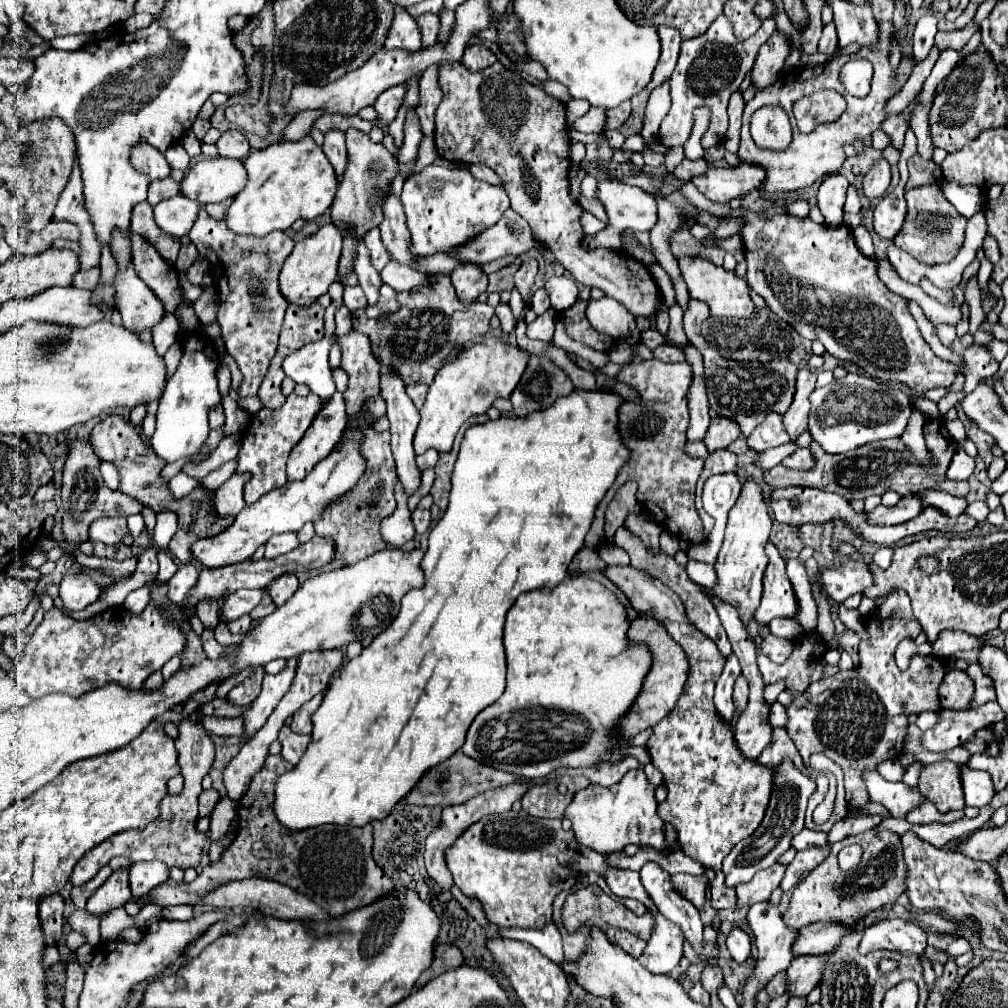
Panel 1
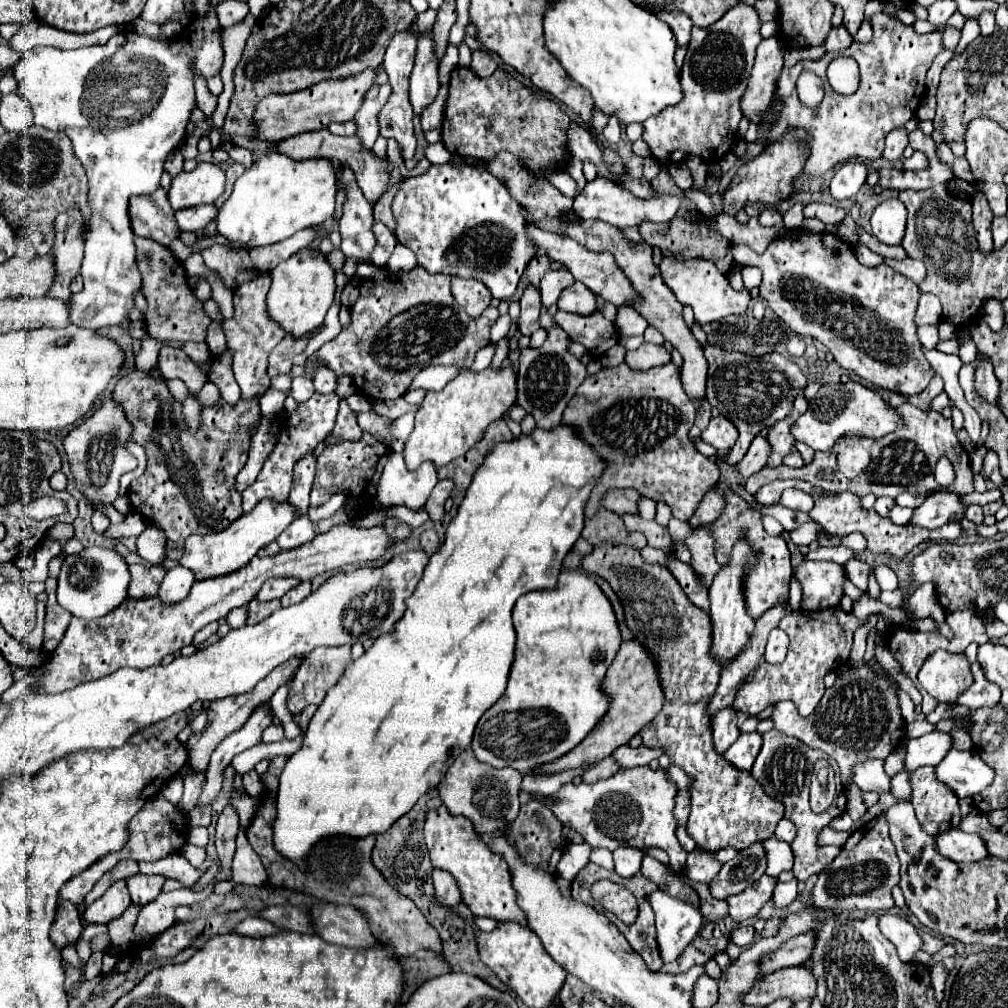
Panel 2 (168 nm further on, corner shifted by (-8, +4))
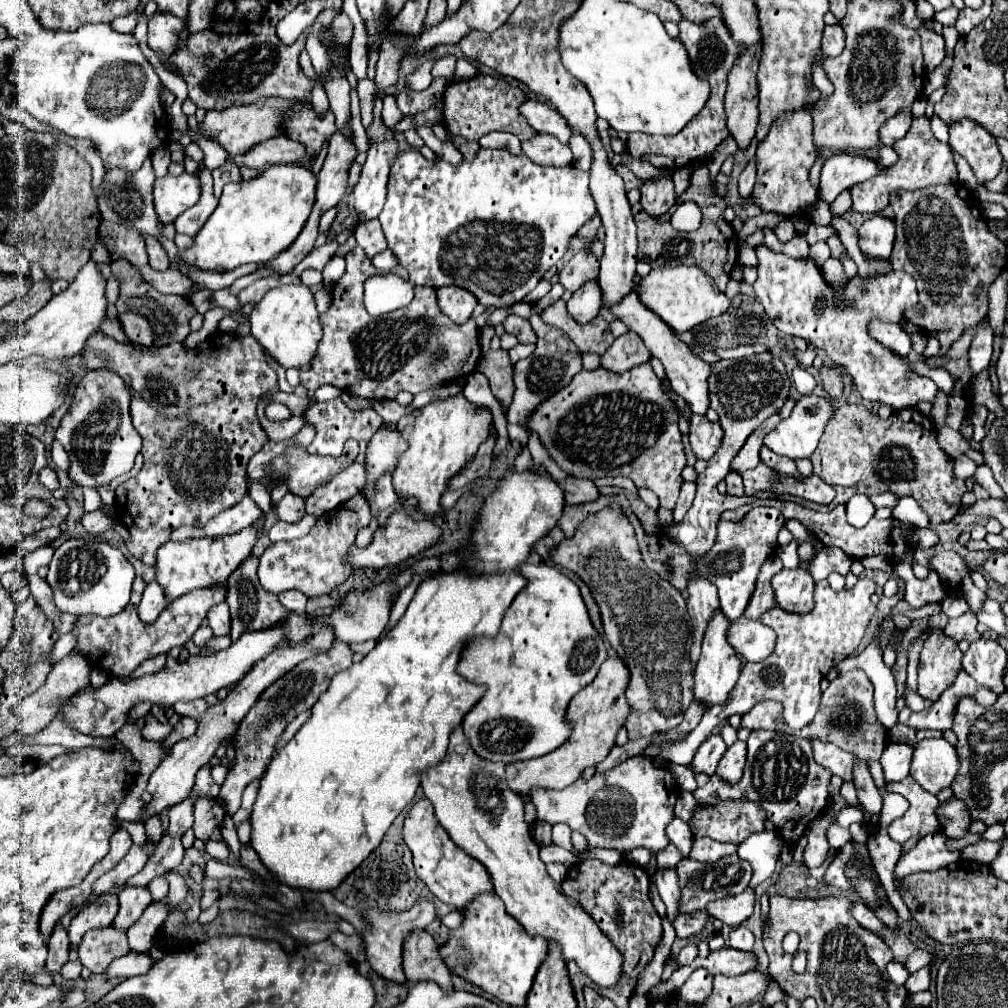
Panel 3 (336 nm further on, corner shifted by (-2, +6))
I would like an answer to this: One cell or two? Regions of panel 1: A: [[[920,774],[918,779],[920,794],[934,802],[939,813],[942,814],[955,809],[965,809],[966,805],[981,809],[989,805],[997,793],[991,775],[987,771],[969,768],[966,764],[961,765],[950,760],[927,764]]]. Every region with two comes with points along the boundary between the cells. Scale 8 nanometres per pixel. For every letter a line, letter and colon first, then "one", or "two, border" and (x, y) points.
A: two, border (962, 765), (959, 768), (959, 778), (962, 783), (965, 806)

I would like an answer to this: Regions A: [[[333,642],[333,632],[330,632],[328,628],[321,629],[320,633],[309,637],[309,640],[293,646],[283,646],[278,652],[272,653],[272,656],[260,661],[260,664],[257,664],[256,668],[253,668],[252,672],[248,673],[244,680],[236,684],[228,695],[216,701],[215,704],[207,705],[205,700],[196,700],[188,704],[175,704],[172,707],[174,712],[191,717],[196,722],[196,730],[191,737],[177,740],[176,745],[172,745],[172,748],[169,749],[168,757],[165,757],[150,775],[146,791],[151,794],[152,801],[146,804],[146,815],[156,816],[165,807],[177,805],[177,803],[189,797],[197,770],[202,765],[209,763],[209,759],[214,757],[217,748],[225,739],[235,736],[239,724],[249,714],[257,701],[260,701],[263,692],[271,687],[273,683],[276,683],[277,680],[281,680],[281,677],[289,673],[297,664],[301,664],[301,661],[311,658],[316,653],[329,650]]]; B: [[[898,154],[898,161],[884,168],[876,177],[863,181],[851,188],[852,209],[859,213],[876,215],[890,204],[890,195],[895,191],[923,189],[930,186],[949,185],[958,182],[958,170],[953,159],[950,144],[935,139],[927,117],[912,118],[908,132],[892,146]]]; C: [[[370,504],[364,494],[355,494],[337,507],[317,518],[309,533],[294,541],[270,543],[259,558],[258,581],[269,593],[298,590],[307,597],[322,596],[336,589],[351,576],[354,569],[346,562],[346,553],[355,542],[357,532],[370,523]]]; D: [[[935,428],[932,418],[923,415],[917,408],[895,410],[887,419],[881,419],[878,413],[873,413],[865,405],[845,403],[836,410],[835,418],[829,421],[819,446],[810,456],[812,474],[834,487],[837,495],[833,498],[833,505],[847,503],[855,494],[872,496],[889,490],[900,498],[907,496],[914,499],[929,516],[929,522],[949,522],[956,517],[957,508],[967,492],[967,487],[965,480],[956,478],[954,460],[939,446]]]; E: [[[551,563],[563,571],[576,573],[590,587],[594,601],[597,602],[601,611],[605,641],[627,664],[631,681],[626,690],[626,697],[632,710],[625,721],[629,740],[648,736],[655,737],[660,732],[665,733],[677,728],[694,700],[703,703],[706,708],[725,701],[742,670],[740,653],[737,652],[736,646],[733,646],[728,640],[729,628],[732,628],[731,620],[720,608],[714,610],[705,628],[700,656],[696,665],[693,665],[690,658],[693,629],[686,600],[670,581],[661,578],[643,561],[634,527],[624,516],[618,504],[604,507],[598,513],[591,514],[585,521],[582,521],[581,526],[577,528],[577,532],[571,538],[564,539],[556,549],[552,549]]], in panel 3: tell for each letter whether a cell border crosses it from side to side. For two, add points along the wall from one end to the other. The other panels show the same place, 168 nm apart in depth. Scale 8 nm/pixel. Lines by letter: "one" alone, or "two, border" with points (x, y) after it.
A: one
B: one
C: one
D: one
E: two, border (694, 665), (692, 688), (694, 699)

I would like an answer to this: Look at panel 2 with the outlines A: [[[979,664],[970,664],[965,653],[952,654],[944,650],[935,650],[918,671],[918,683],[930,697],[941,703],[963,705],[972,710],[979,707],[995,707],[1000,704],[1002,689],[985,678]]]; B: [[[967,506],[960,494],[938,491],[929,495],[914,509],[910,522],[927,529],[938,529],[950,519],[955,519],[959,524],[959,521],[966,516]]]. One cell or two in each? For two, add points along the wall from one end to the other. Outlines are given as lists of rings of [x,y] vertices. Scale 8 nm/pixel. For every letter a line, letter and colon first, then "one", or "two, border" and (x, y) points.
A: two, border (970, 664), (969, 670), (972, 682), (956, 699), (956, 703)
B: one

